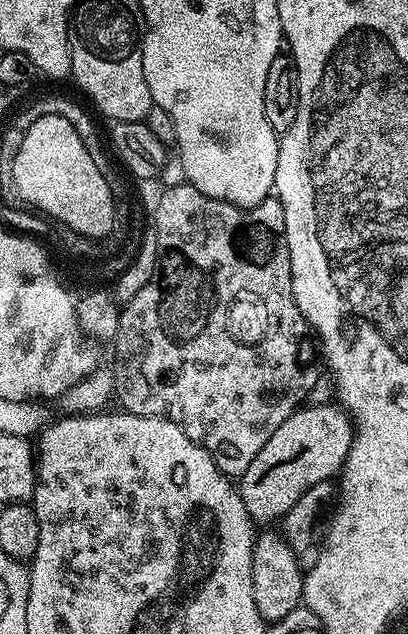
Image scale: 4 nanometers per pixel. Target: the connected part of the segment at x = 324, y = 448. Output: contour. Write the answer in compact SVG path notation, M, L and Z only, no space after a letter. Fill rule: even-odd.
M322 403L319 407L303 405L295 409L288 421L284 421L284 425L280 425L280 429L276 429L276 433L268 437L264 449L260 449L256 457L252 457L252 465L248 465L246 472L237 480L238 496L244 501L246 512L255 524L270 525L273 524L270 523L273 519L281 520L308 489L312 489L318 482L333 480L339 474L354 440L356 428L349 414L341 406L331 403Z

